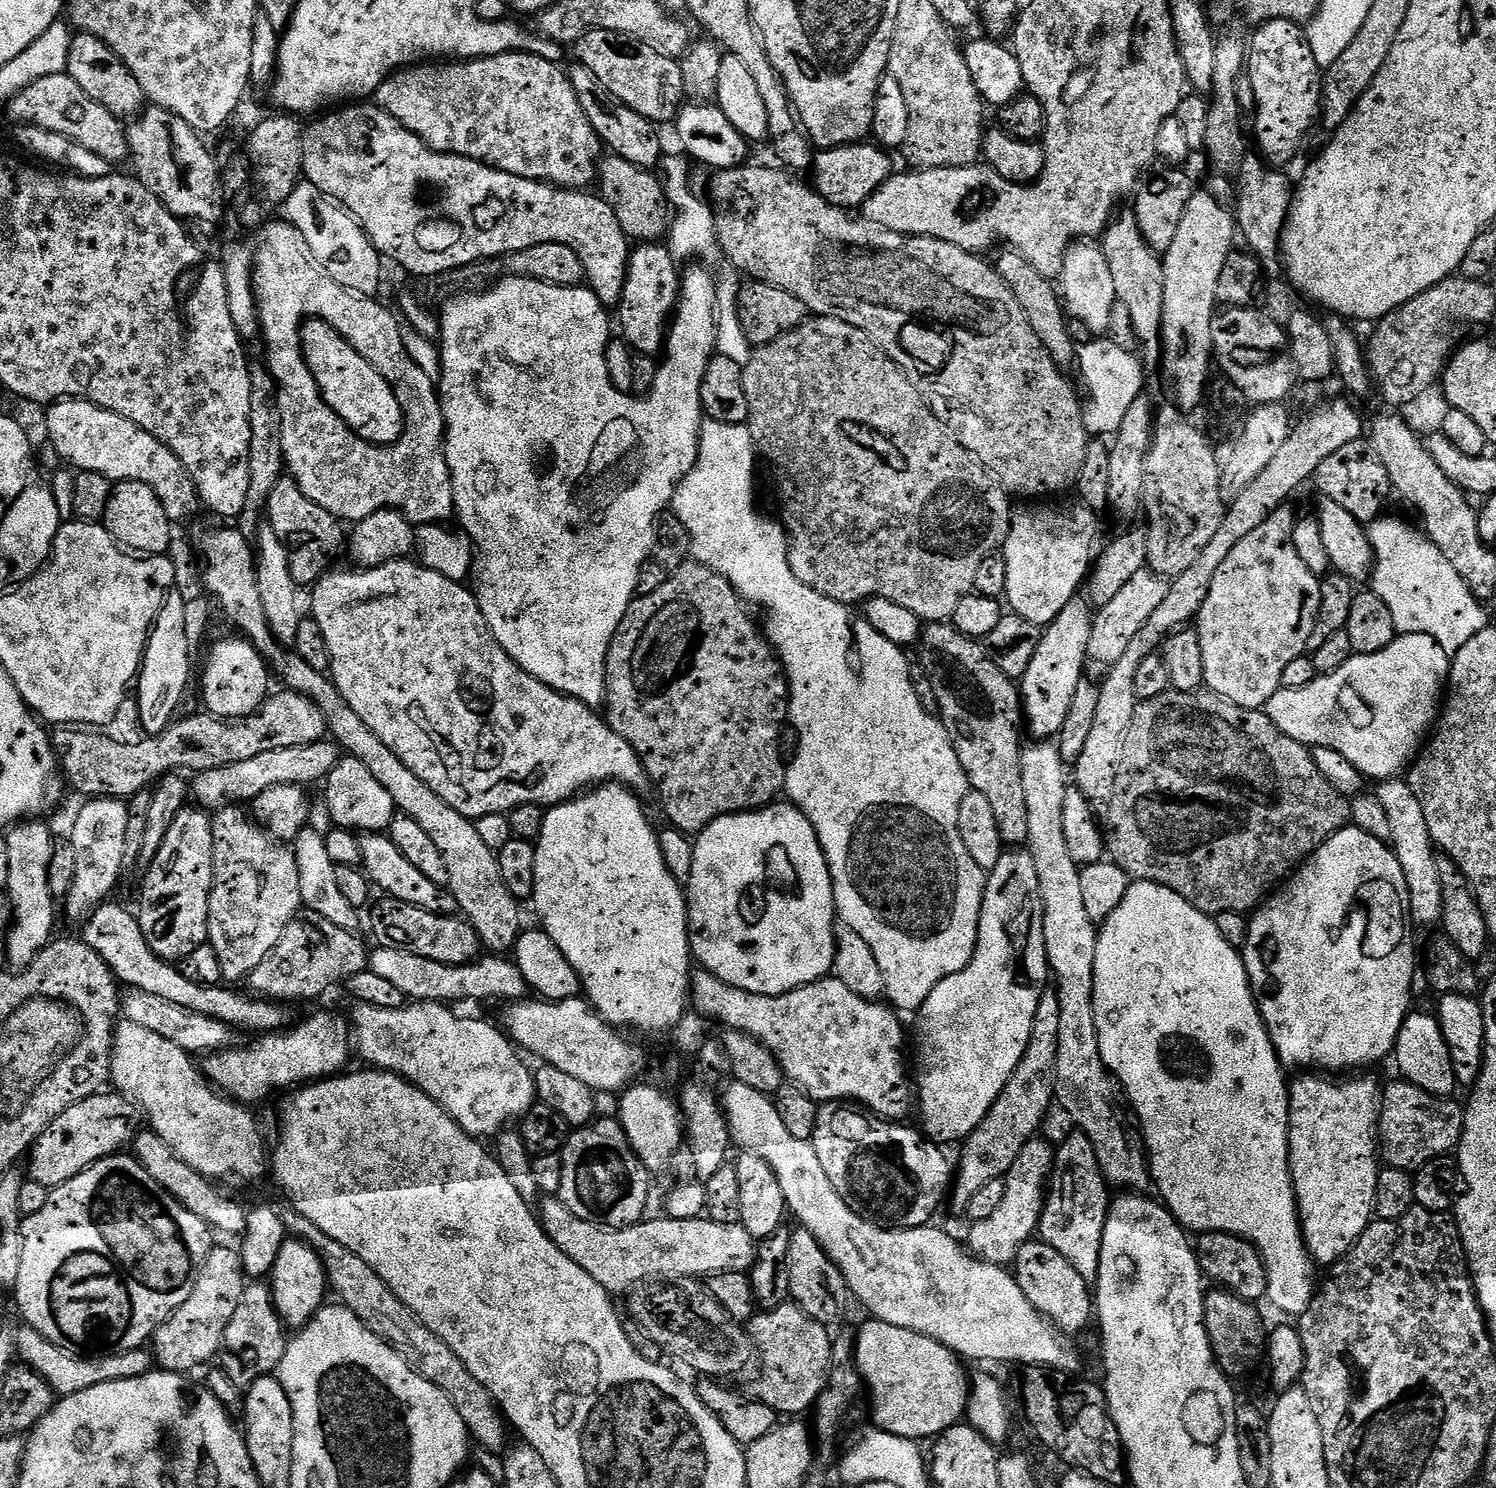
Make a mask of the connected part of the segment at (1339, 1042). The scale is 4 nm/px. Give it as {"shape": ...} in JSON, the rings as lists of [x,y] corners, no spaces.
{"shape":[[[1355,826],[1334,833],[1313,856],[1308,857],[1296,869],[1291,879],[1279,891],[1269,895],[1251,913],[1248,921],[1248,937],[1242,949],[1244,969],[1252,987],[1252,997],[1256,999],[1260,1016],[1268,1028],[1268,1036],[1276,1048],[1276,1056],[1285,1069],[1304,1068],[1300,1070],[1312,1069],[1323,1070],[1328,1074],[1348,1074],[1351,1073],[1348,1072],[1351,1068],[1368,1068],[1371,1064],[1376,1064],[1387,1056],[1389,1059],[1393,1055],[1398,1034],[1414,1008],[1412,983],[1416,980],[1416,936],[1412,931],[1414,925],[1410,894],[1406,886],[1406,874],[1402,874],[1402,866],[1398,866],[1398,858],[1385,841],[1374,838]]]}

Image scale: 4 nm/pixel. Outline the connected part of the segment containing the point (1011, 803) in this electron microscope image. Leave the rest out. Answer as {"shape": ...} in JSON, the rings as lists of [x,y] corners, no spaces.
{"shape":[[[928,622],[923,625],[918,649],[920,648],[920,665],[919,667],[928,676],[932,677],[932,685],[934,686],[934,696],[936,698],[936,706],[938,709],[938,719],[944,728],[948,731],[950,742],[954,746],[954,750],[958,754],[958,762],[962,766],[962,770],[968,775],[968,782],[971,791],[982,794],[989,800],[992,807],[994,818],[998,821],[998,834],[1002,834],[1005,845],[1008,846],[1024,846],[1027,845],[1028,835],[1030,834],[1030,813],[1026,811],[1026,789],[1022,786],[1022,770],[1020,769],[1020,753],[1022,751],[1022,743],[1020,744],[1020,728],[1022,732],[1022,701],[1020,699],[1020,690],[1017,681],[1011,680],[1006,674],[1002,674],[1002,670],[998,670],[998,666],[994,666],[994,662],[986,654],[983,643],[979,640],[972,640],[966,634],[962,634],[950,622]]]}

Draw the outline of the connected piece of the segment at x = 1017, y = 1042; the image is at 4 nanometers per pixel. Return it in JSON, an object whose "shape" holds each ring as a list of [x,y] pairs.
{"shape":[[[1006,850],[1002,858],[998,858],[998,866],[991,868],[984,881],[978,938],[970,962],[958,974],[950,974],[934,986],[930,998],[926,998],[915,1017],[914,1092],[918,1097],[918,1112],[920,1108],[924,1135],[941,1146],[949,1146],[955,1140],[967,1140],[968,1135],[988,1117],[1018,1062],[1022,1062],[1022,1054],[1028,1045],[1030,1010],[1036,1009],[1050,984],[1043,921],[1042,894],[1038,890],[1034,858],[1026,850]]]}

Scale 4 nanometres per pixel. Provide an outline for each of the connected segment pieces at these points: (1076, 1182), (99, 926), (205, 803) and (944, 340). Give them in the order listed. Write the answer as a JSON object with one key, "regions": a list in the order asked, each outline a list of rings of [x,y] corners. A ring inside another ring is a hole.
{"regions":[[[[1079,1130],[1073,1133],[1073,1136],[1066,1137],[1058,1144],[1058,1160],[1061,1165],[1064,1163],[1064,1173],[1060,1176],[1060,1189],[1054,1200],[1049,1199],[1045,1203],[1038,1234],[1070,1261],[1084,1281],[1094,1284],[1100,1266],[1101,1242],[1108,1221],[1108,1208],[1112,1200],[1108,1196],[1108,1183],[1098,1166],[1090,1138],[1086,1138]]],[[[105,902],[92,911],[92,915],[83,921],[84,936],[82,942],[94,950],[106,962],[106,966],[115,974],[117,981],[129,989],[146,990],[146,994],[154,994],[166,1002],[174,1002],[174,1006],[186,1006],[186,1010],[194,1010],[198,1014],[206,1014],[218,1022],[227,1024],[233,1030],[241,1028],[252,1034],[271,1034],[281,1031],[284,1024],[285,1005],[263,998],[253,998],[243,991],[231,992],[228,986],[204,988],[201,984],[190,982],[180,972],[175,963],[158,958],[154,950],[150,950],[150,942],[146,942],[146,934],[142,934],[137,913],[127,912],[120,904]],[[223,1000],[237,1004],[244,1012],[252,1012],[247,1016],[244,1012],[235,1012],[232,1008],[224,1008]]],[[[325,738],[310,746],[290,746],[290,750],[269,750],[266,754],[258,754],[258,758],[250,758],[246,762],[234,762],[229,768],[206,770],[199,773],[194,780],[194,800],[205,810],[216,810],[229,802],[251,802],[262,790],[270,790],[270,786],[290,786],[299,784],[309,786],[327,781],[331,772],[336,769],[342,758],[339,744]]],[[[741,166],[739,168],[726,168],[715,173],[716,181],[712,184],[712,196],[710,196],[711,208],[713,214],[716,216],[716,239],[718,241],[719,251],[724,254],[725,261],[729,265],[732,265],[737,269],[737,271],[743,274],[745,277],[751,278],[753,281],[759,282],[761,284],[769,284],[770,286],[778,286],[782,290],[786,290],[790,294],[794,294],[794,298],[798,298],[801,302],[806,305],[809,313],[818,315],[818,316],[833,316],[838,318],[842,322],[846,322],[850,326],[854,326],[858,330],[862,330],[867,334],[872,341],[874,341],[879,348],[888,355],[898,367],[903,370],[906,374],[906,378],[911,384],[918,390],[918,394],[928,403],[928,407],[932,409],[934,415],[943,422],[945,428],[956,437],[962,447],[968,453],[975,458],[975,460],[984,467],[987,472],[992,473],[997,480],[1000,481],[1001,486],[1004,487],[1013,497],[1016,496],[1052,496],[1055,492],[1064,492],[1073,487],[1078,478],[1078,474],[1082,470],[1082,461],[1086,458],[1086,446],[1088,445],[1090,435],[1088,430],[1083,422],[1083,412],[1082,412],[1082,400],[1081,397],[1076,397],[1076,392],[1072,389],[1072,384],[1067,380],[1065,373],[1058,367],[1054,362],[1054,358],[1050,358],[1050,354],[1046,350],[1046,346],[1042,346],[1042,342],[1038,338],[1038,334],[1034,334],[1034,326],[1030,326],[1030,322],[1026,318],[1026,314],[1022,310],[1022,306],[1018,306],[1018,298],[1014,298],[1012,293],[1012,287],[1009,286],[1006,282],[1002,282],[1002,278],[998,275],[995,270],[995,267],[991,263],[988,264],[984,261],[985,257],[983,255],[977,254],[975,252],[967,252],[962,250],[958,246],[954,246],[950,242],[942,242],[938,238],[930,238],[929,236],[903,236],[897,232],[891,232],[885,228],[880,228],[876,224],[869,224],[867,222],[861,222],[855,220],[855,215],[849,214],[845,209],[838,208],[833,204],[826,202],[813,187],[810,187],[807,183],[803,184],[800,180],[795,180],[795,175],[789,174],[787,171],[781,170],[779,167],[776,168],[748,168],[749,166]]]]}

